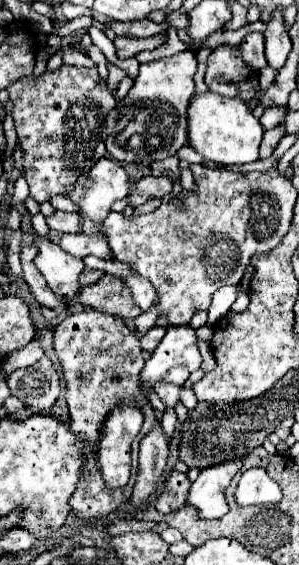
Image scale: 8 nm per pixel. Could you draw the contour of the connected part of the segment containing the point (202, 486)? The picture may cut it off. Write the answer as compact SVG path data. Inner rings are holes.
M244 456L226 460L216 466L208 466L200 472L198 480L190 488L188 504L198 508L198 514L202 518L222 518L228 512L228 504L222 496L226 486L230 484L232 476L242 468Z

